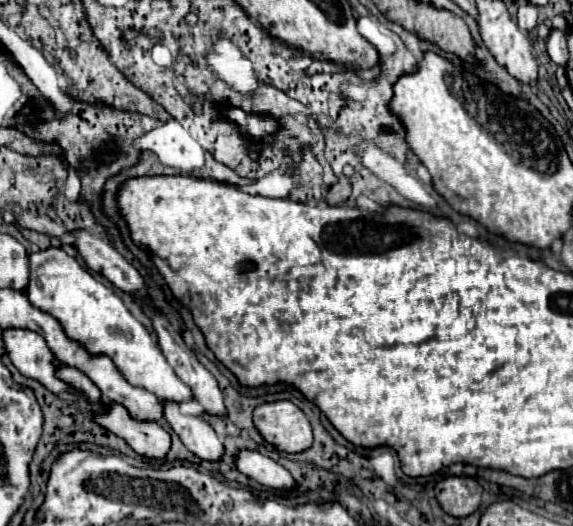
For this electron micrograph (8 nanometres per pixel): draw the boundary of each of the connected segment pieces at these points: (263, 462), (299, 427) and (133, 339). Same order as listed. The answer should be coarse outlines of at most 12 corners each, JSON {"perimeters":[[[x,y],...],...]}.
{"perimeters":[[[254,449],[236,453],[246,477],[274,489],[294,487],[292,475]],[[288,399],[258,405],[254,425],[280,451],[312,445],[308,417]],[[30,257],[30,303],[130,383],[192,401],[146,327],[74,257]]]}

